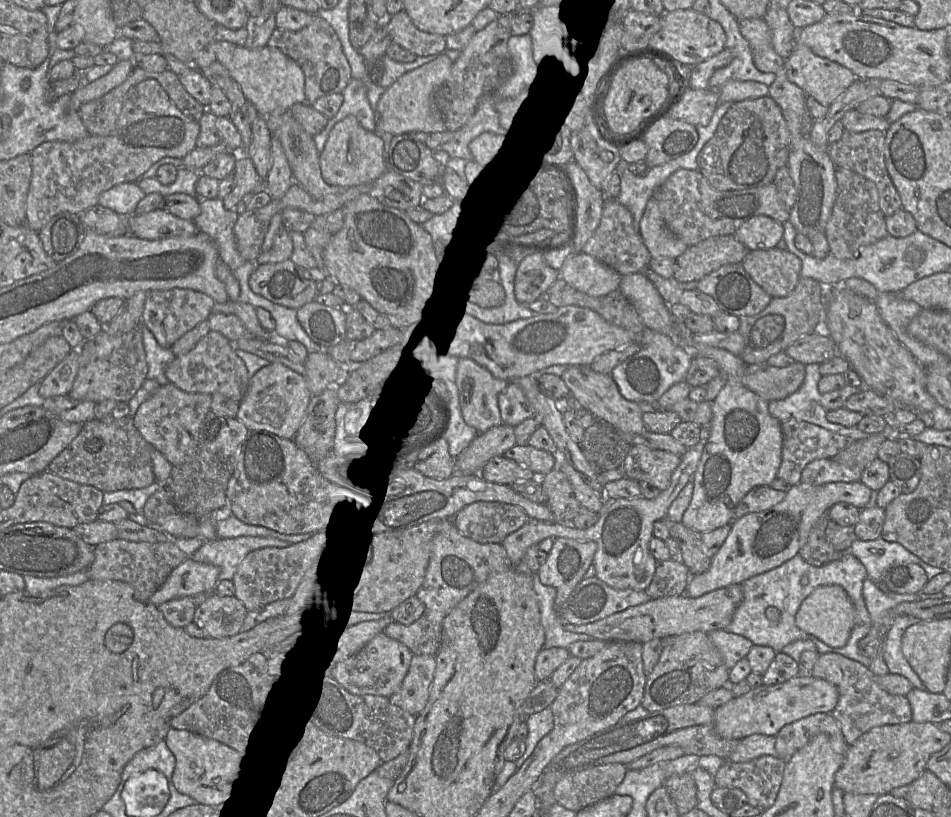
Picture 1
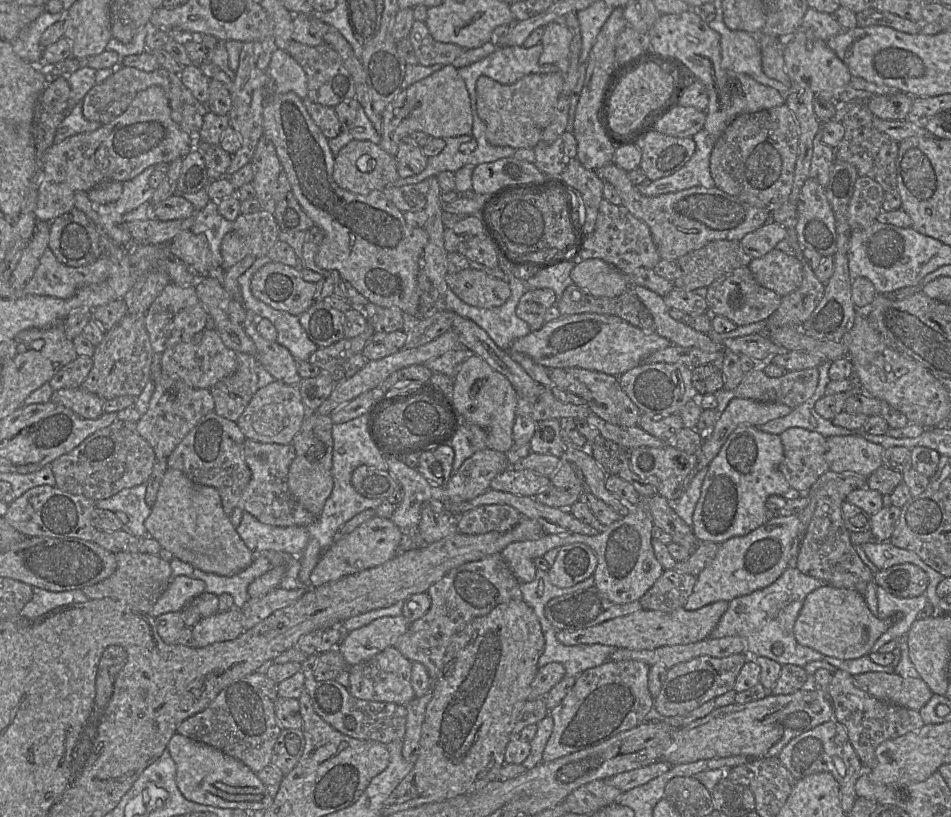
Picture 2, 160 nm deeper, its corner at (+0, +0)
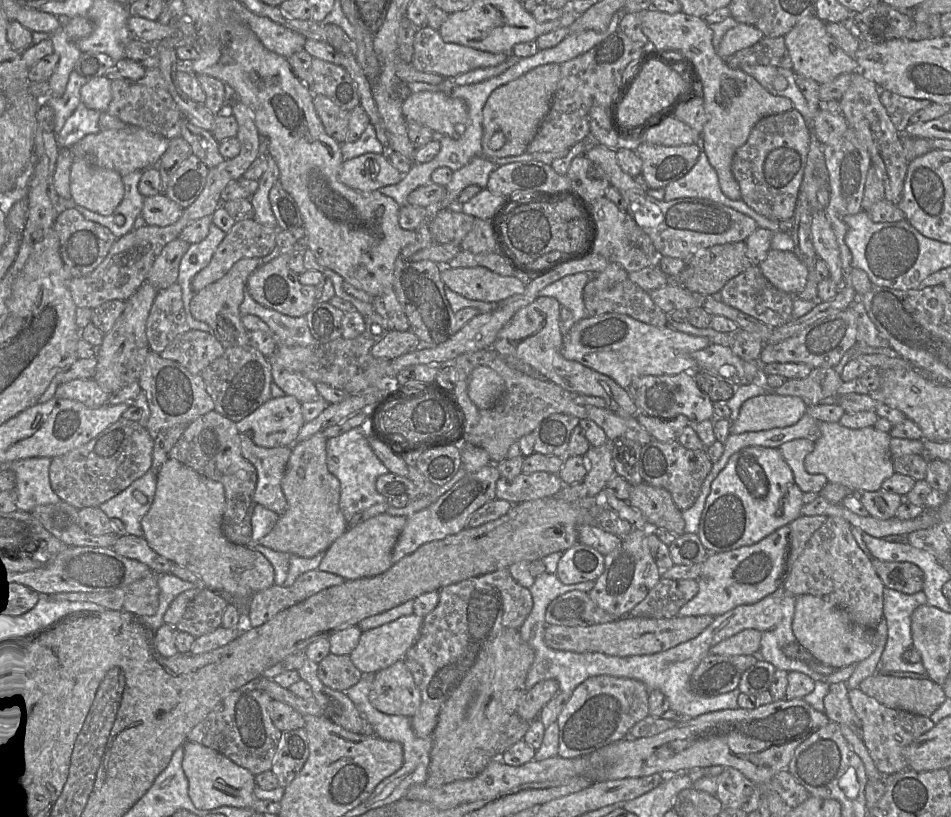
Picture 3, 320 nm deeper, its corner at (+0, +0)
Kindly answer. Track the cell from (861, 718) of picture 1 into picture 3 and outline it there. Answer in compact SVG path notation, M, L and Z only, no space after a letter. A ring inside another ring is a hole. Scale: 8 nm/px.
M858 688L848 690L848 697L862 723L861 739L882 776L886 777L909 769L904 750L915 739L934 727L930 718L888 708L874 698L865 695Z

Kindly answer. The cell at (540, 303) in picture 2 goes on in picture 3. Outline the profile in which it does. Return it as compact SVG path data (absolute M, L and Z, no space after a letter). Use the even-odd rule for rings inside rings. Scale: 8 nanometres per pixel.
M538 296L532 303L518 310L498 332L491 348L500 357L511 356L531 366L549 381L571 393L601 397L606 408L621 417L635 417L639 413L628 390L607 375L583 364L567 360L562 355L563 335L560 331L560 303L553 297Z

